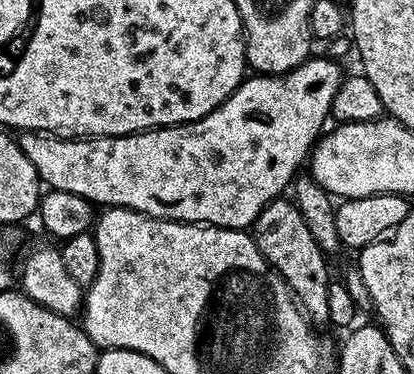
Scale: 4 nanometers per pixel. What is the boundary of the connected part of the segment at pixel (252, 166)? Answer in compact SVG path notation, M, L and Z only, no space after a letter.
M315 57L298 65L291 72L282 75L251 75L240 83L217 108L209 115L205 115L199 121L186 121L183 125L164 125L161 129L147 129L143 133L130 133L124 137L81 137L72 139L70 137L57 137L49 133L37 133L34 131L23 131L18 134L17 140L21 151L33 163L33 167L39 172L39 180L44 186L60 189L61 191L73 191L73 195L81 195L89 199L99 207L114 207L117 209L131 209L134 213L143 213L147 217L157 217L160 221L186 221L188 223L202 223L204 225L216 225L219 229L241 229L250 230L261 211L270 201L280 200L283 193L288 192L289 186L294 182L299 169L304 168L309 154L324 128L323 120L328 120L331 112L331 100L339 90L339 83L343 80L344 70L339 70L335 61L327 57Z

